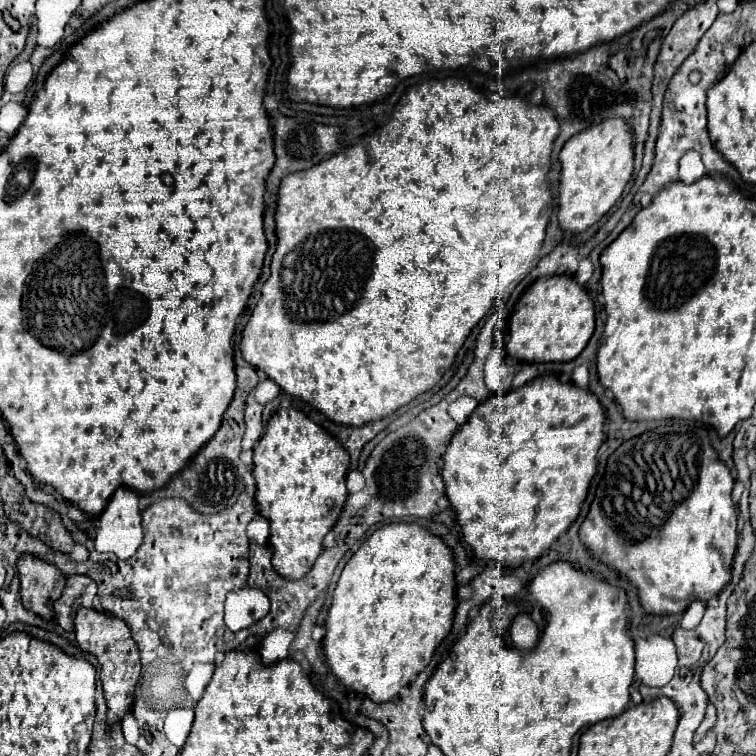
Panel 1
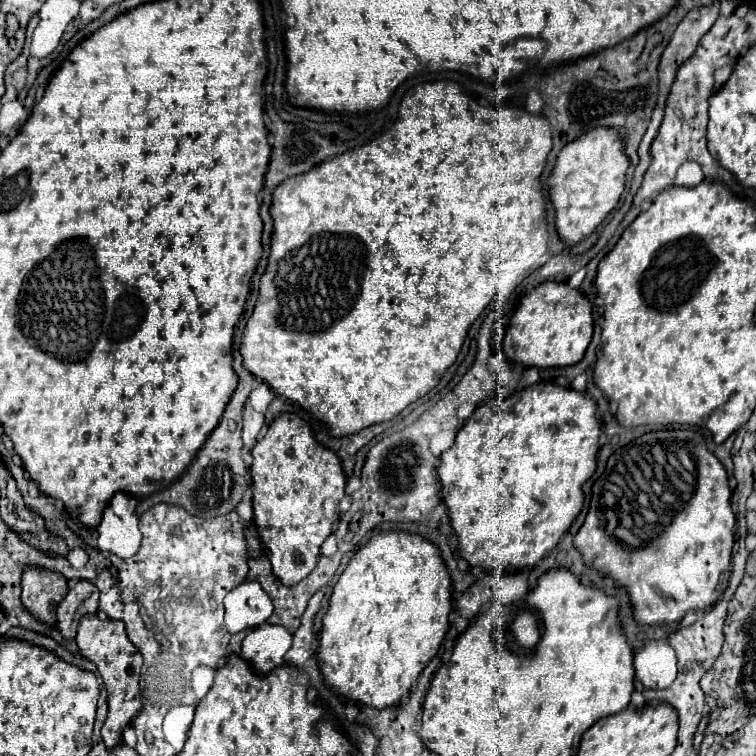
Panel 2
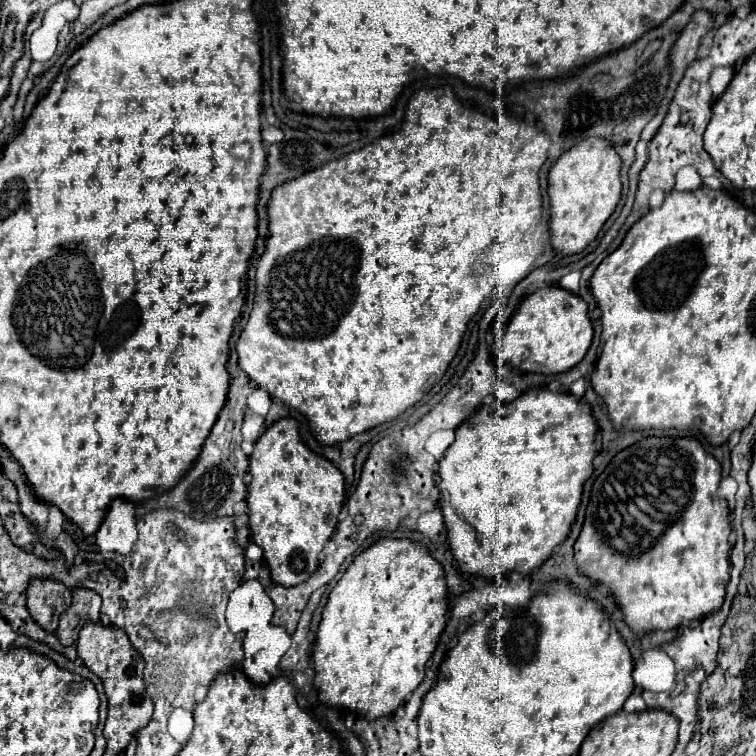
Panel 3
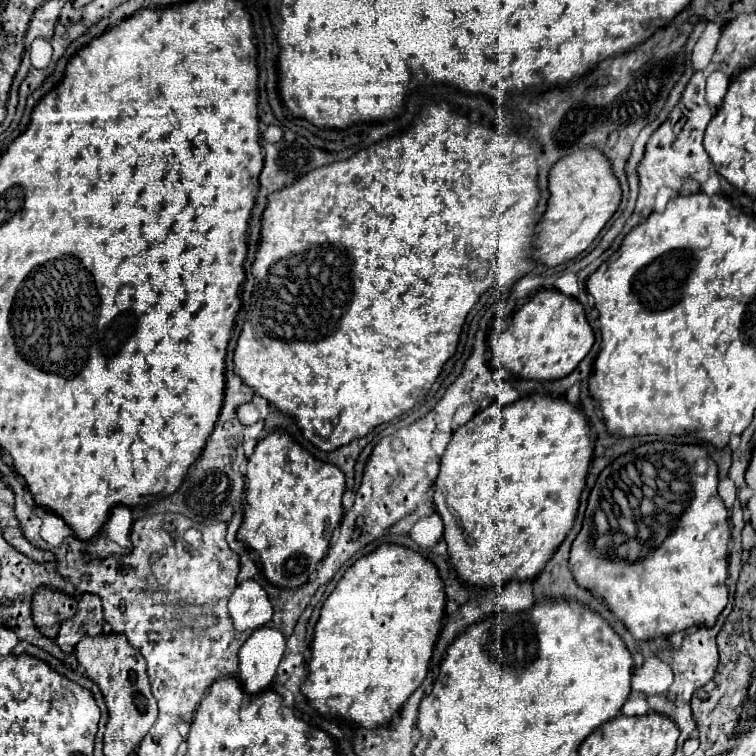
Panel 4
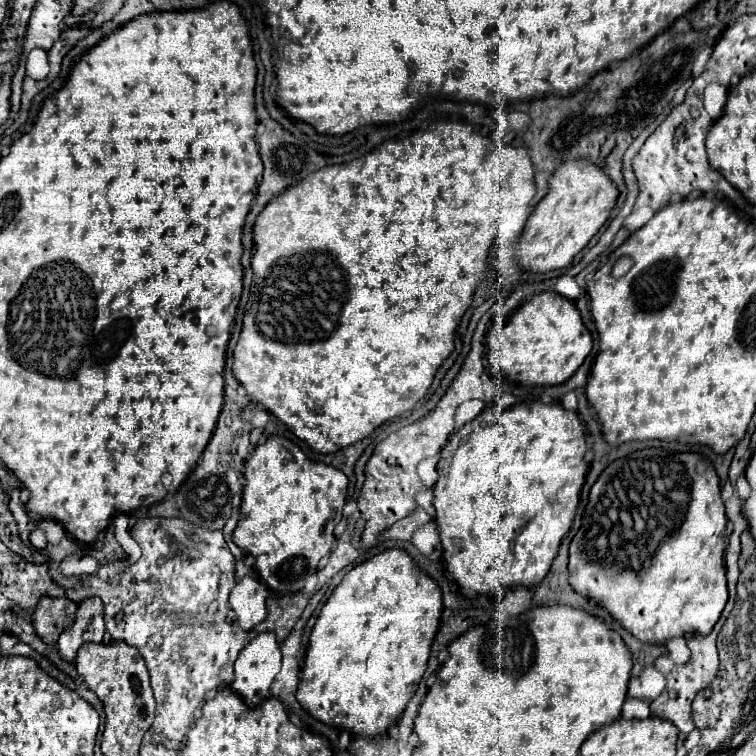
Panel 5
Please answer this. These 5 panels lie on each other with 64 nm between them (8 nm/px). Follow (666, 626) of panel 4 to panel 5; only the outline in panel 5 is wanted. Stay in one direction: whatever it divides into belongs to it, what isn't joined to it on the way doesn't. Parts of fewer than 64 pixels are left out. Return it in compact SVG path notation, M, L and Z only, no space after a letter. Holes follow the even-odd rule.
M644 448L638 450L626 458L620 458L612 462L596 480L596 484L590 490L588 506L582 518L582 528L574 536L570 544L570 584L578 594L596 598L636 640L650 642L650 644L666 644L670 638L688 634L688 632L712 632L714 624L718 622L726 600L728 600L728 588L726 588L726 568L724 568L724 550L726 550L726 512L724 502L720 498L720 480L714 470L714 466L708 466L704 476L696 474L696 462L702 456L698 452L674 452L674 450L658 450L658 448Z

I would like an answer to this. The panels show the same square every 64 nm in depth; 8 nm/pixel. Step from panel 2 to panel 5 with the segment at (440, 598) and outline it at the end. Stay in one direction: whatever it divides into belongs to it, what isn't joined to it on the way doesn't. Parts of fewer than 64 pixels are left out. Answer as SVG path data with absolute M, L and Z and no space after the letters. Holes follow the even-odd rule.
M390 548L354 566L334 588L314 624L302 670L304 676L296 692L302 708L334 728L364 736L384 734L388 726L400 718L426 672L442 608L442 590L438 582L420 570L406 550Z

